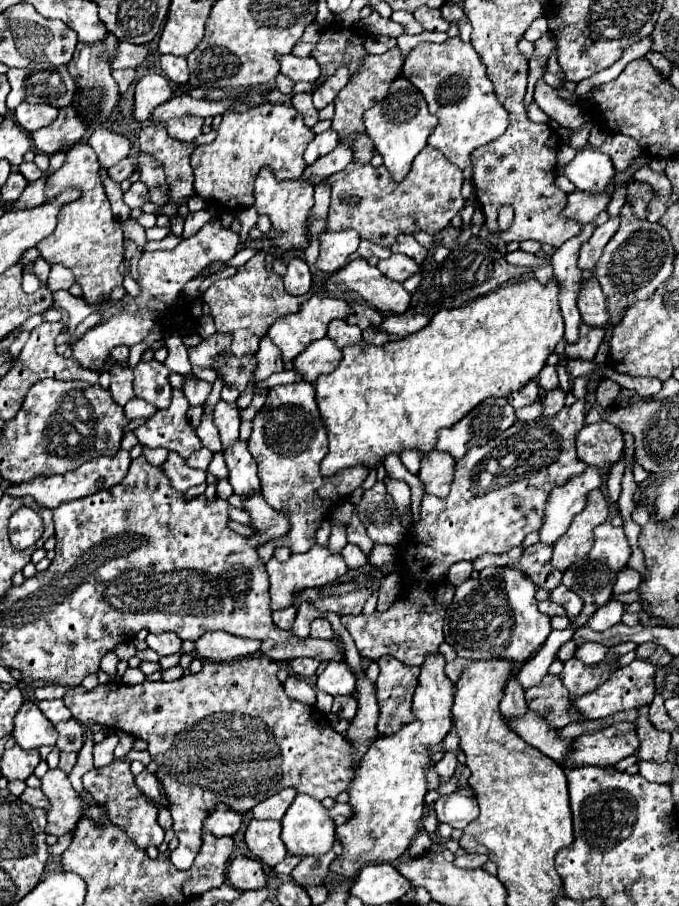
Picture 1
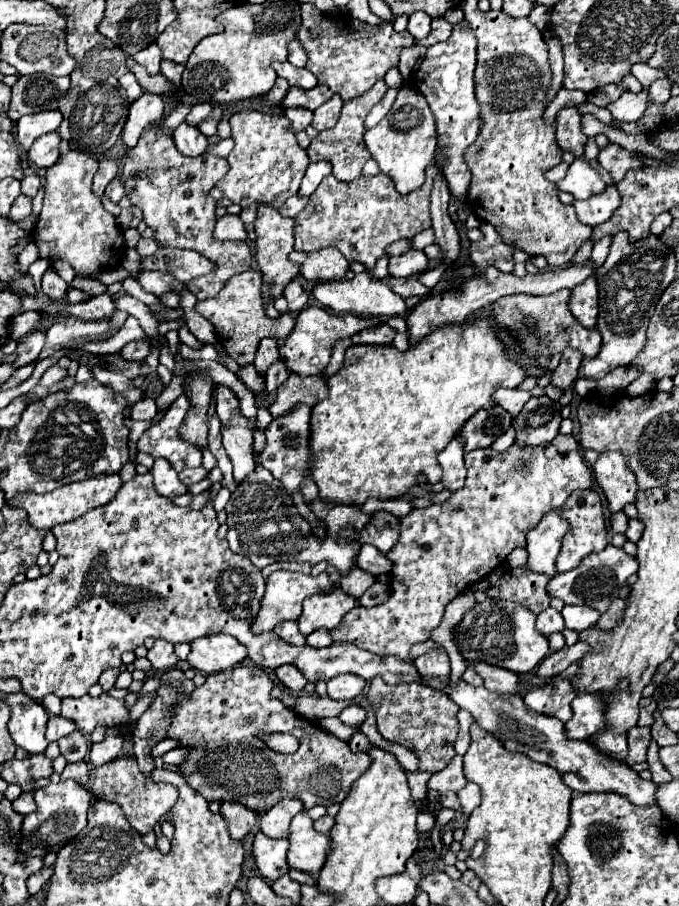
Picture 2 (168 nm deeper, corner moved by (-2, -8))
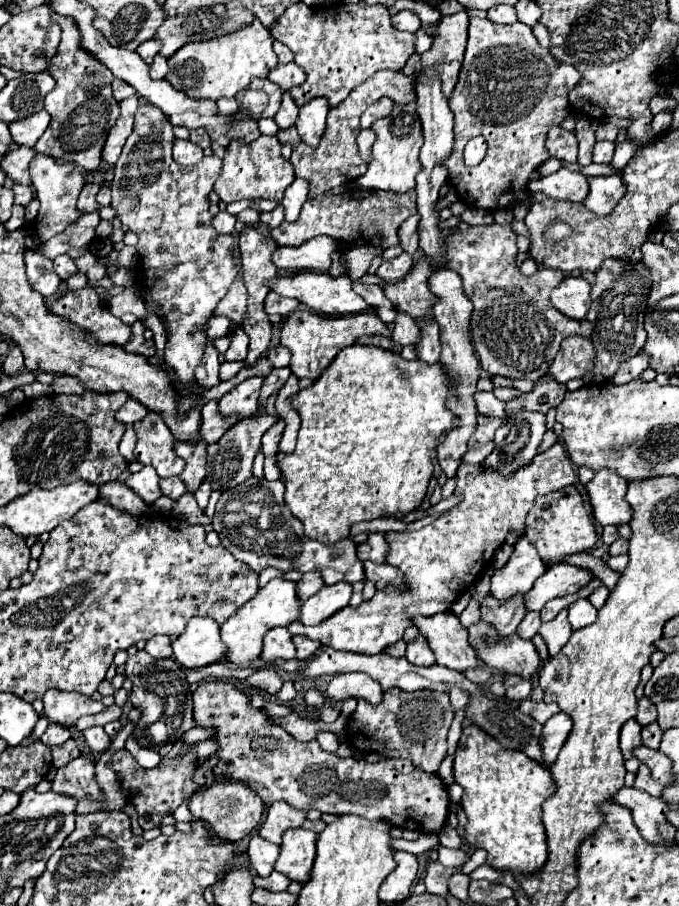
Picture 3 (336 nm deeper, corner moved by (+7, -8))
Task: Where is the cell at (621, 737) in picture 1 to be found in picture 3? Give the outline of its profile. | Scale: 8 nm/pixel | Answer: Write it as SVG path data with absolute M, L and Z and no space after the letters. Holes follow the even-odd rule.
M632 718L623 725L620 733L620 747L624 758L632 758L632 748L640 746L642 740L640 740L640 730L642 726Z

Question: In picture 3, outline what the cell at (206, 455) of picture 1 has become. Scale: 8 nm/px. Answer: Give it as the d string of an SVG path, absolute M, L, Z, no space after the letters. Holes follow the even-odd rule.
M162 478L160 480L160 490L162 490L162 496L168 496L172 500L178 500L184 492L186 492L186 486L180 478Z

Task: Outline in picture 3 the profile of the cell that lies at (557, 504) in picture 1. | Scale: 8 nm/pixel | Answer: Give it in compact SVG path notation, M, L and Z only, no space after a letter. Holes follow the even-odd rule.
M522 536L514 546L508 564L494 572L490 594L496 600L508 600L516 594L526 594L544 572L546 568L536 548Z

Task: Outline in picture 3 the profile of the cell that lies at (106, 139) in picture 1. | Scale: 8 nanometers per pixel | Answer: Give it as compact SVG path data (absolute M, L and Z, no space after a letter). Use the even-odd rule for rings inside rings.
M84 184L82 192L80 192L80 198L78 198L78 210L82 214L88 214L88 212L96 212L100 206L96 202L96 194L98 194L100 186L98 184Z

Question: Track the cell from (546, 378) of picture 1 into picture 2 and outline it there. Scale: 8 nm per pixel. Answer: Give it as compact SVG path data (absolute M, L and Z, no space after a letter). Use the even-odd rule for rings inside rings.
M567 354L561 358L561 364L555 368L551 384L559 390L567 390L575 380L577 380L577 370L579 370L581 358L577 354Z

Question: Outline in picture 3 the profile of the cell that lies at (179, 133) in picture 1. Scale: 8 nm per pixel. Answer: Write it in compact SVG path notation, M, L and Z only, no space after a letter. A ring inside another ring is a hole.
M176 140L174 142L174 160L182 166L194 166L204 158L202 148L192 144L190 140Z

